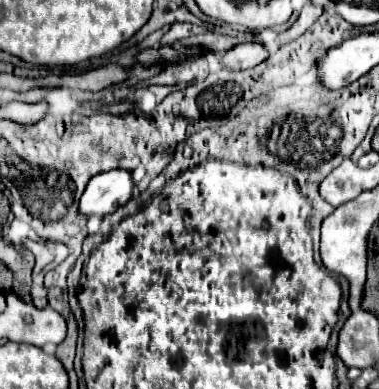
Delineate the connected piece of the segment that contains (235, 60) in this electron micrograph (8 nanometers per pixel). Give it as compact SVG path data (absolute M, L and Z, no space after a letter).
M245 42L245 44L239 44L233 50L225 52L221 60L231 70L245 70L245 68L253 68L253 66L261 64L263 60L267 60L267 56L269 56L269 52L263 44Z

